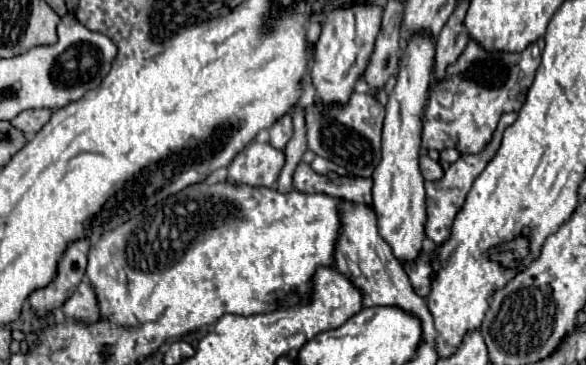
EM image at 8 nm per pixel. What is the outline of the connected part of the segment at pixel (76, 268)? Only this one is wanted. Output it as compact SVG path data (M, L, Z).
M89 239L73 241L65 249L63 257L59 259L55 279L47 287L37 289L29 295L31 307L39 315L45 315L49 309L61 307L65 303L65 299L69 299L69 293L73 293L73 289L77 289L79 281L85 275L87 251L89 251Z

